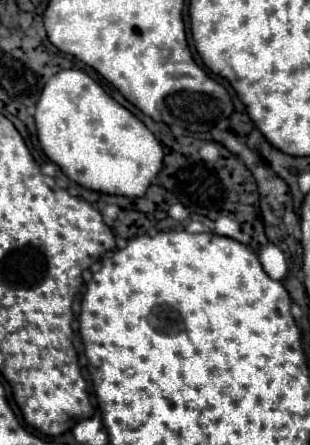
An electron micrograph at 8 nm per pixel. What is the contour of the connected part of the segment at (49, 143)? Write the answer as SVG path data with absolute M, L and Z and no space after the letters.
M60 70L46 82L36 102L34 122L42 152L88 190L140 198L162 168L164 152L154 134L82 70Z

